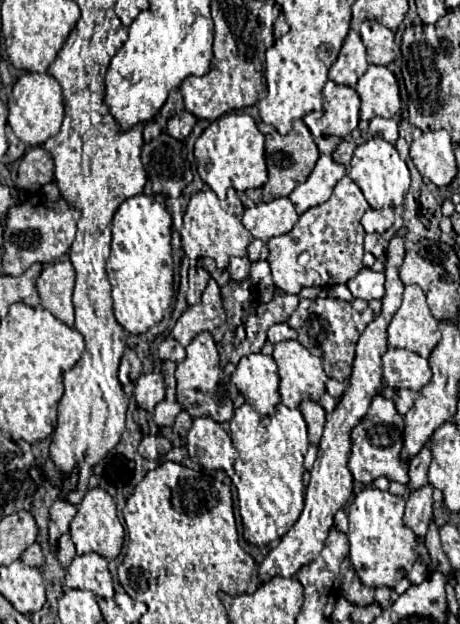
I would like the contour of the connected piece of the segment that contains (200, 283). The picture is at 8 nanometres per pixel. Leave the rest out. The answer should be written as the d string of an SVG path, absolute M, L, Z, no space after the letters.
M193 264L189 268L189 292L187 292L187 302L189 304L197 304L201 300L201 294L205 290L209 278L211 276L209 276L209 272L203 266Z

